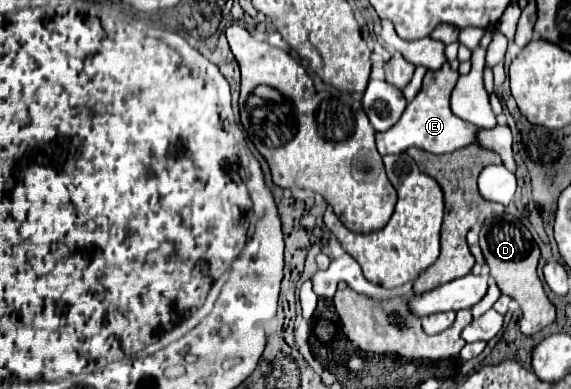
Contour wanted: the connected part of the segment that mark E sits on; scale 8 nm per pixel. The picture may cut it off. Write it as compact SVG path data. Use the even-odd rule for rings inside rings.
M445 63L439 71L427 71L423 77L423 87L421 91L415 95L415 99L407 105L405 113L401 115L401 119L387 131L377 133L377 149L381 155L393 155L393 153L403 153L409 147L419 147L423 151L441 155L441 153L451 153L455 149L461 149L469 143L479 141L483 147L493 149L495 153L501 155L503 163L507 169L515 171L515 161L513 161L513 153L511 153L511 131L509 127L501 127L497 125L495 129L479 129L479 127L471 127L471 123L465 123L463 119L459 119L457 115L453 115L451 107L449 107L449 95L457 83L459 73L455 73L449 63Z

